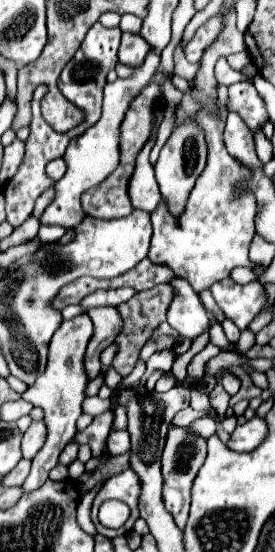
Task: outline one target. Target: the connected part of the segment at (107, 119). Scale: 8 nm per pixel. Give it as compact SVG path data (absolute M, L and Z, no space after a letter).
M152 48L148 52L148 56L144 58L144 62L140 66L134 68L132 76L128 78L118 78L112 84L104 86L104 108L102 108L102 118L98 120L96 126L88 128L82 136L76 136L70 140L66 154L64 154L64 162L68 166L66 174L62 176L62 180L56 182L54 190L56 190L56 198L54 202L44 210L40 222L42 224L50 224L50 226L62 226L62 228L74 228L76 224L80 224L80 220L84 218L84 210L80 204L80 196L82 192L98 186L100 182L104 182L118 166L120 162L120 124L124 120L126 110L130 108L130 102L136 98L136 94L152 82L156 70L160 66L160 54Z

